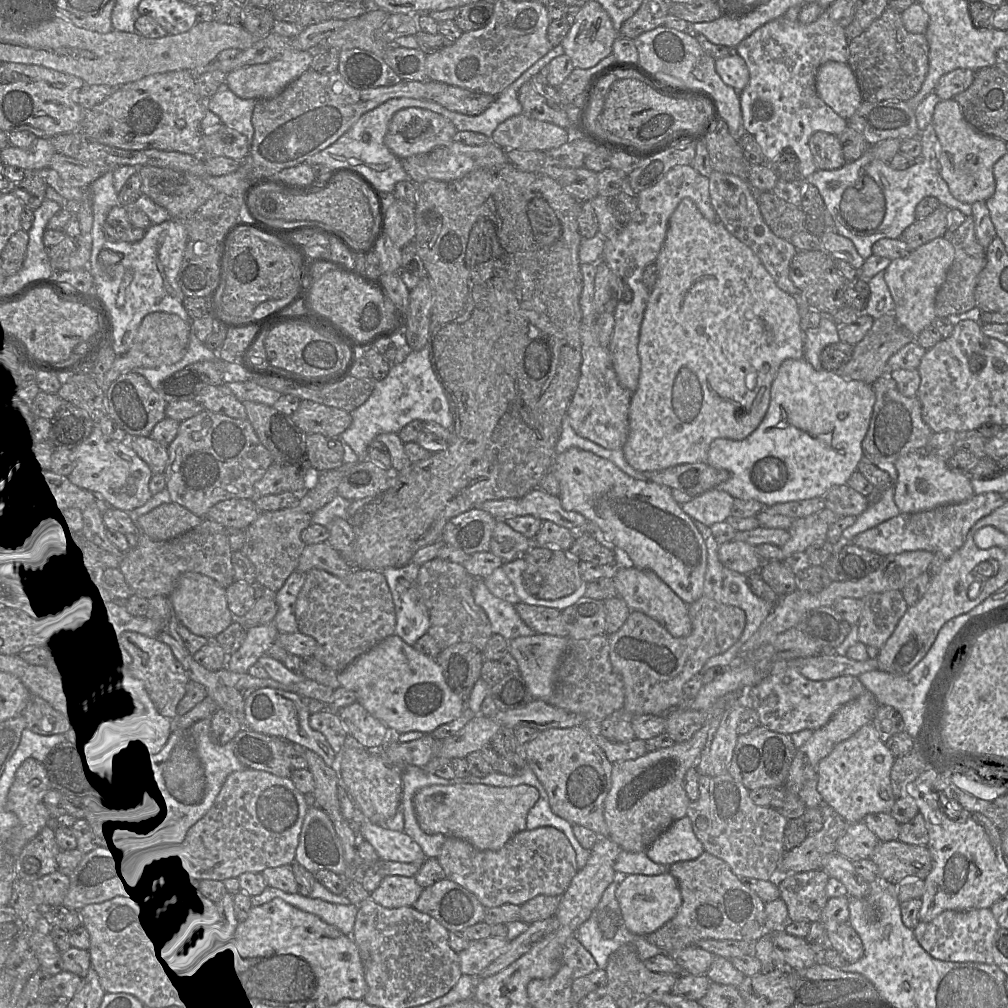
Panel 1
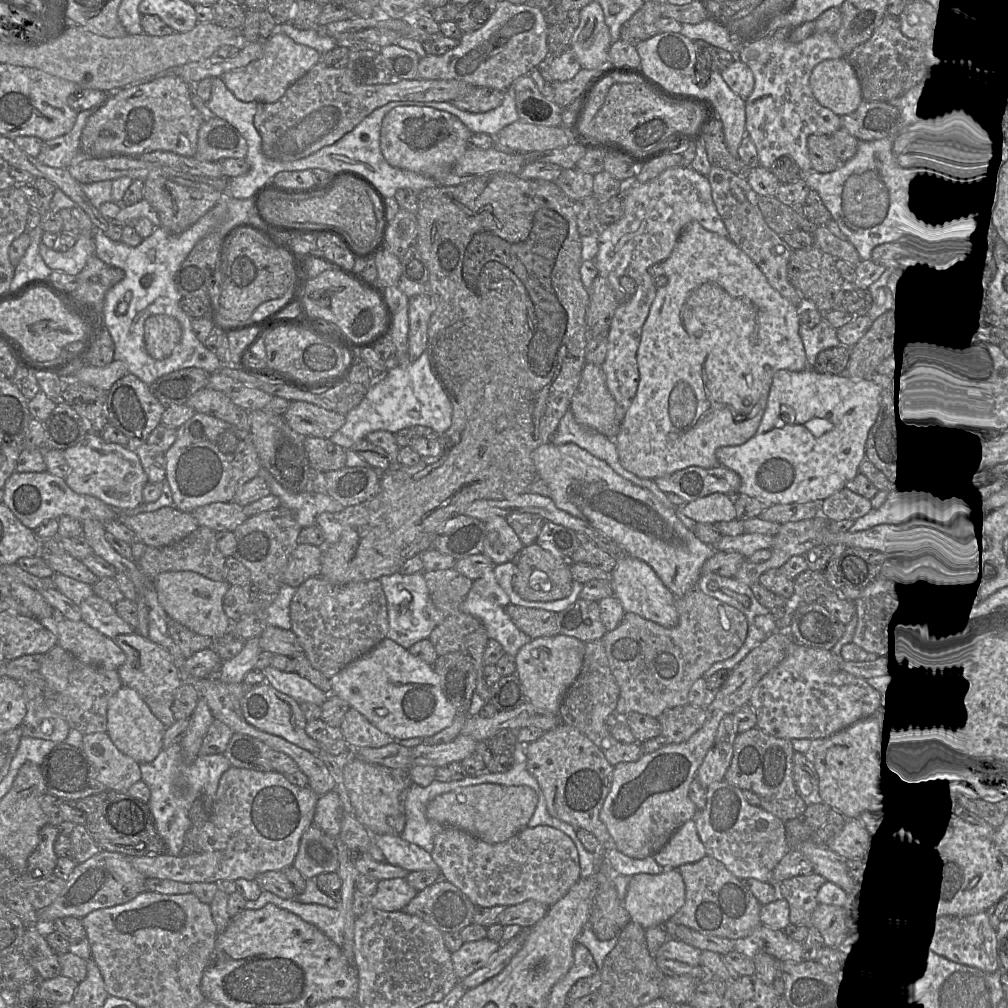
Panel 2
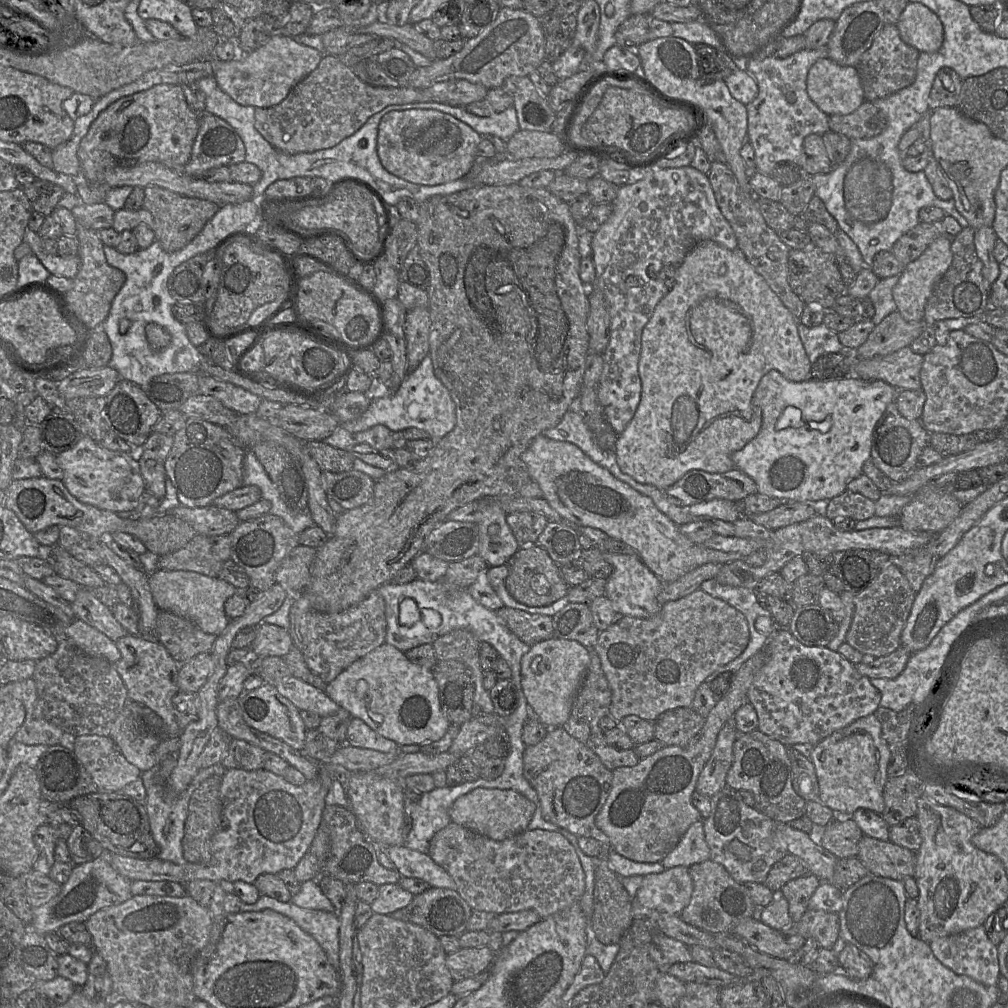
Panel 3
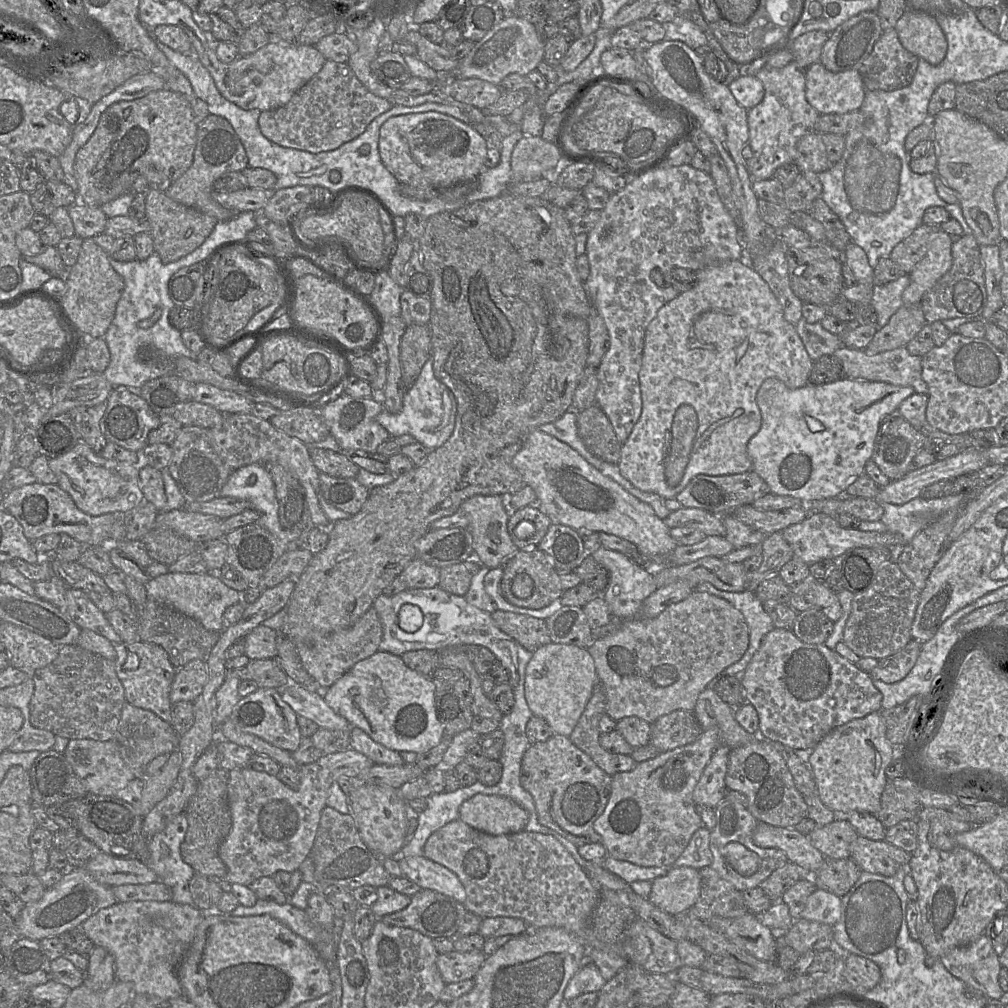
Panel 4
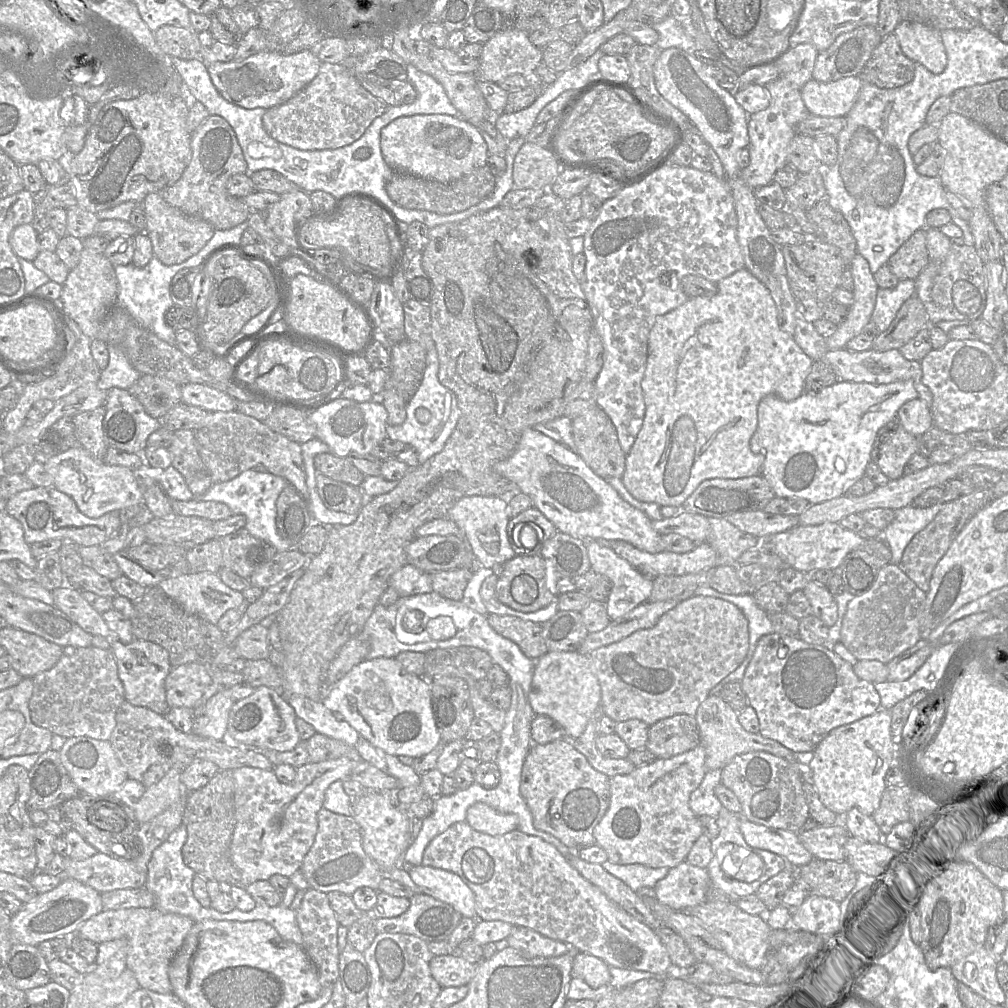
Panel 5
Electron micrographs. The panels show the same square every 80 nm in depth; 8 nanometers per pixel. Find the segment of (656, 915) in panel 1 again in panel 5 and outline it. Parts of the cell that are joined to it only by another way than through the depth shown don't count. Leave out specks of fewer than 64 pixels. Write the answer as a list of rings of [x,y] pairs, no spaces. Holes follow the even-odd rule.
[[[684,860],[670,868],[655,887],[655,898],[673,910],[689,910],[707,899],[711,880],[707,869]]]

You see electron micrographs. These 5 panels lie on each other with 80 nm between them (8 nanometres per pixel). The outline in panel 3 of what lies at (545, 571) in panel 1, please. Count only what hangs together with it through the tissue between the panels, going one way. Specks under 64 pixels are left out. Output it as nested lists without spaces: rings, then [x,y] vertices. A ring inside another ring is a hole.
[[[537,543],[519,548],[507,564],[509,574],[505,579],[506,590],[521,604],[535,607],[548,606],[565,597],[571,588],[561,573],[561,567]]]

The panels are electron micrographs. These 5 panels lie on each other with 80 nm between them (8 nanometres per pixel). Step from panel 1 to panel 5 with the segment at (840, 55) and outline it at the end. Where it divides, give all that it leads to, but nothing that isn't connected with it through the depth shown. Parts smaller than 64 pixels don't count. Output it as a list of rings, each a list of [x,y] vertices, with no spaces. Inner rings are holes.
[[[779,77],[766,86],[770,95],[770,105],[760,112],[750,115],[748,121],[750,162],[741,170],[741,178],[752,189],[774,181],[776,171],[787,163],[788,147],[796,135],[795,127],[810,114],[801,95],[801,89]]]

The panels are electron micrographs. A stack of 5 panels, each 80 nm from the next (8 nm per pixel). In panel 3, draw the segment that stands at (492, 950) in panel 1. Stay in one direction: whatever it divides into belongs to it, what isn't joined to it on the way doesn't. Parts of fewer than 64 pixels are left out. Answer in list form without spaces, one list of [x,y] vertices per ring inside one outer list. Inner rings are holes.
[[[488,946],[460,948],[446,956],[446,966],[453,980],[459,982],[487,971],[495,955]]]

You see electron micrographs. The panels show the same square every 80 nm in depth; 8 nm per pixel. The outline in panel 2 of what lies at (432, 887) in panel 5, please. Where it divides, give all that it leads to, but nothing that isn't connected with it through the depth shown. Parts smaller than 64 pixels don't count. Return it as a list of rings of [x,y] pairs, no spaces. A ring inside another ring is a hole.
[[[373,835],[373,842],[381,849],[387,863],[400,866],[409,873],[431,871],[442,873],[431,854],[423,848],[405,841],[401,835]]]

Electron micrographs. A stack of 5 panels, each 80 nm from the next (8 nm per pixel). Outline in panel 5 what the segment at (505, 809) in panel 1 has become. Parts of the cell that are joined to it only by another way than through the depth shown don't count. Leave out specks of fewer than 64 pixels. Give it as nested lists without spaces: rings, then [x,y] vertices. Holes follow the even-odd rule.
[[[478,802],[467,810],[466,822],[476,831],[501,836],[518,830],[519,818],[516,814],[500,813],[487,804]]]

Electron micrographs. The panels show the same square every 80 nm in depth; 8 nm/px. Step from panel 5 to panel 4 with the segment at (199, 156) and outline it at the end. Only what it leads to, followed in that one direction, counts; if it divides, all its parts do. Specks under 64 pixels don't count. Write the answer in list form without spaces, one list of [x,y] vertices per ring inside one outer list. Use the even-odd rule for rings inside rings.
[[[209,114],[198,125],[192,165],[169,186],[165,193],[174,201],[212,216],[218,222],[228,221],[241,212],[229,210],[214,200],[212,197],[214,182],[225,172],[242,172],[247,167],[246,151],[232,125],[221,116]]]

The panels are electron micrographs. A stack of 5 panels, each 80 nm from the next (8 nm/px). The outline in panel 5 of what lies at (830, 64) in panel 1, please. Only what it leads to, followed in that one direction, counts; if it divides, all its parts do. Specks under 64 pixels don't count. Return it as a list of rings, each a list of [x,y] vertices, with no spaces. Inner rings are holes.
[[[860,76],[823,83],[809,80],[801,89],[802,100],[812,115],[845,117],[855,104],[862,86]]]

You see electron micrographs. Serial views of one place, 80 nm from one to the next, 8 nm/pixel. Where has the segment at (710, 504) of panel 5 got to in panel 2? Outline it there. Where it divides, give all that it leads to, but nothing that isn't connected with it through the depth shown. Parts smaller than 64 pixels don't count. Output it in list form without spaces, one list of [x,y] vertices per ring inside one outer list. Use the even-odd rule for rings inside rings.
[[[721,465],[711,469],[691,466],[654,481],[665,494],[677,494],[686,503],[716,492],[735,496],[741,486],[740,476]]]

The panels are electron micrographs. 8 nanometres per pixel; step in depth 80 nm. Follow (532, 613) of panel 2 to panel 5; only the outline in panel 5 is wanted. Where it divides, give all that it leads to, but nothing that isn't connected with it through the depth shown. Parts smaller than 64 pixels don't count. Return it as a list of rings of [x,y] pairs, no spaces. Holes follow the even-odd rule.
[[[488,614],[490,626],[501,636],[516,643],[521,651],[536,661],[548,652],[543,637],[543,624],[523,620],[516,616]]]

